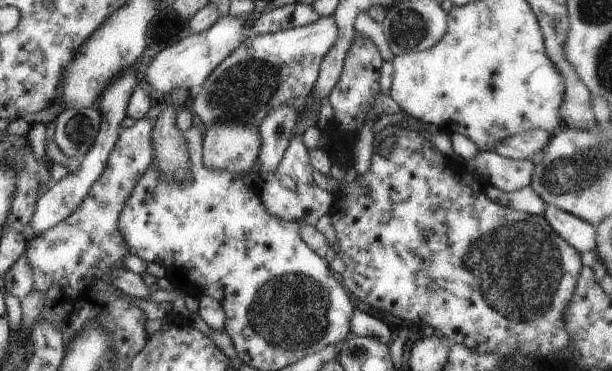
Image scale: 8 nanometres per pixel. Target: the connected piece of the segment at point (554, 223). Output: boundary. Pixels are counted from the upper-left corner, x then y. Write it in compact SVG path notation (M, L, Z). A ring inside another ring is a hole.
M547 205L543 217L550 227L569 245L575 247L580 254L596 250L596 226L580 219L571 213L557 209L555 205Z

